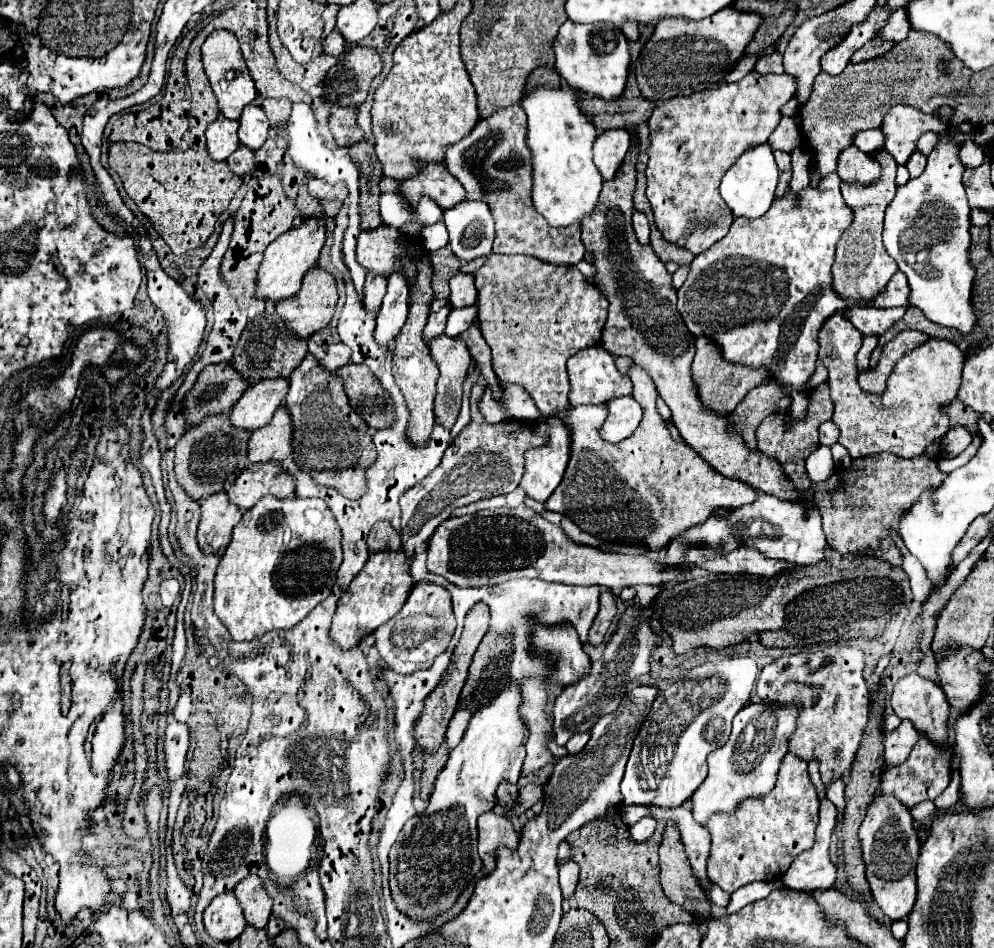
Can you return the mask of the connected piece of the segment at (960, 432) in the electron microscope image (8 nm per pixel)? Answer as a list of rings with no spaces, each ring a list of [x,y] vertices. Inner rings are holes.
[[[958,425],[958,427],[952,427],[944,441],[942,441],[942,459],[952,459],[956,455],[960,455],[972,441],[972,433],[964,427],[964,425]]]

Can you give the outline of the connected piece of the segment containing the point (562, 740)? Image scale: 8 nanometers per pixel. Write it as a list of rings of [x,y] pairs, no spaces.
[[[628,609],[622,621],[618,623],[616,633],[610,637],[604,649],[604,655],[592,663],[592,671],[588,679],[582,679],[572,687],[564,687],[564,691],[556,697],[556,703],[552,709],[552,723],[554,723],[554,737],[558,745],[564,747],[572,735],[590,731],[602,715],[616,711],[616,707],[620,705],[620,699],[624,697],[626,687],[636,677],[648,673],[652,651],[662,643],[662,639],[652,633],[652,627],[648,623],[634,625],[634,619],[642,611],[644,609]]]

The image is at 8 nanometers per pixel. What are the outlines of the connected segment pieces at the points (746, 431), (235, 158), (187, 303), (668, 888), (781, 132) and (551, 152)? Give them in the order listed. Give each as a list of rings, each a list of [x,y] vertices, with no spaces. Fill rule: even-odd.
[[[770,379],[758,387],[754,387],[744,399],[742,403],[734,409],[732,413],[732,421],[734,421],[734,429],[744,437],[744,441],[748,443],[750,449],[756,447],[756,429],[758,425],[772,413],[780,413],[786,411],[788,405],[788,397],[784,397],[784,387],[776,381]]]
[[[240,145],[228,159],[228,165],[230,169],[236,173],[236,175],[246,175],[254,169],[254,151],[246,145]]]
[[[146,271],[148,277],[148,295],[152,299],[152,303],[164,313],[166,317],[166,325],[168,325],[168,341],[170,341],[170,355],[168,355],[168,363],[166,369],[162,373],[162,377],[158,379],[158,393],[162,389],[166,389],[170,385],[170,377],[172,381],[182,375],[184,367],[188,363],[192,363],[194,355],[198,353],[198,347],[202,343],[204,337],[204,327],[206,327],[206,311],[202,307],[202,303],[194,297],[188,295],[170,275],[166,275],[164,271]],[[168,377],[168,379],[164,379]]]
[[[674,821],[666,823],[660,843],[660,881],[672,903],[682,905],[692,915],[700,915],[704,921],[710,919],[710,901],[692,875],[678,825]]]
[[[782,117],[780,125],[774,129],[774,133],[770,135],[768,143],[772,149],[780,149],[786,153],[792,153],[798,145],[800,145],[800,129],[796,127],[792,117]]]
[[[562,83],[558,87],[536,87],[522,99],[522,107],[528,115],[528,147],[532,147],[533,156],[532,202],[536,211],[540,211],[552,227],[568,227],[572,223],[580,223],[584,215],[590,215],[596,207],[596,199],[602,189],[602,177],[592,161],[596,127],[580,109],[580,99],[582,91],[568,83]]]

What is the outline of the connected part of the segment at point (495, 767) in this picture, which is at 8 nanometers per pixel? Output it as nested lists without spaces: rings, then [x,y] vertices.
[[[512,683],[506,687],[490,705],[482,707],[476,715],[472,715],[468,729],[464,733],[464,739],[450,751],[450,759],[442,773],[436,779],[434,791],[430,795],[428,807],[424,813],[416,815],[404,825],[404,831],[400,831],[396,843],[390,849],[390,891],[396,899],[396,905],[406,915],[418,919],[418,917],[434,917],[448,907],[454,905],[456,897],[462,893],[462,889],[472,881],[472,877],[480,871],[482,861],[476,847],[476,819],[492,811],[496,805],[496,787],[500,781],[518,783],[522,761],[526,757],[526,739],[528,739],[528,727],[520,715],[522,705],[522,691],[520,683]]]

